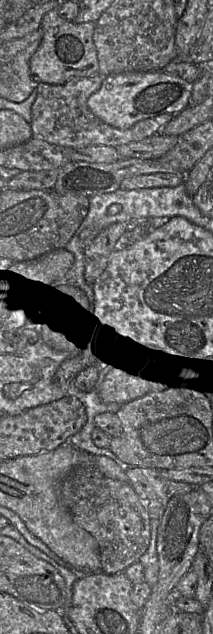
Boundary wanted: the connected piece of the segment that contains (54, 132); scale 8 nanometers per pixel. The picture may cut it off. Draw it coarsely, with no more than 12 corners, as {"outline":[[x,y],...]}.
{"outline":[[105,76],[39,83],[32,138],[63,147],[119,146],[173,117],[129,128],[97,118],[87,100]]}

